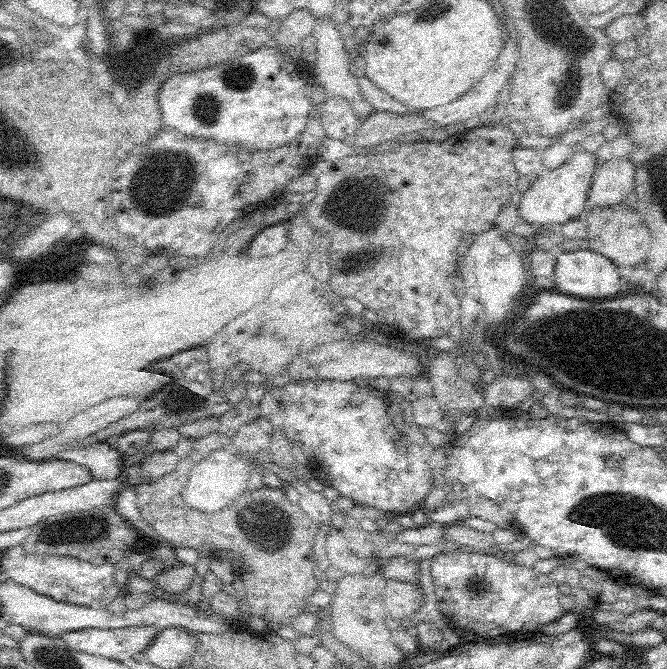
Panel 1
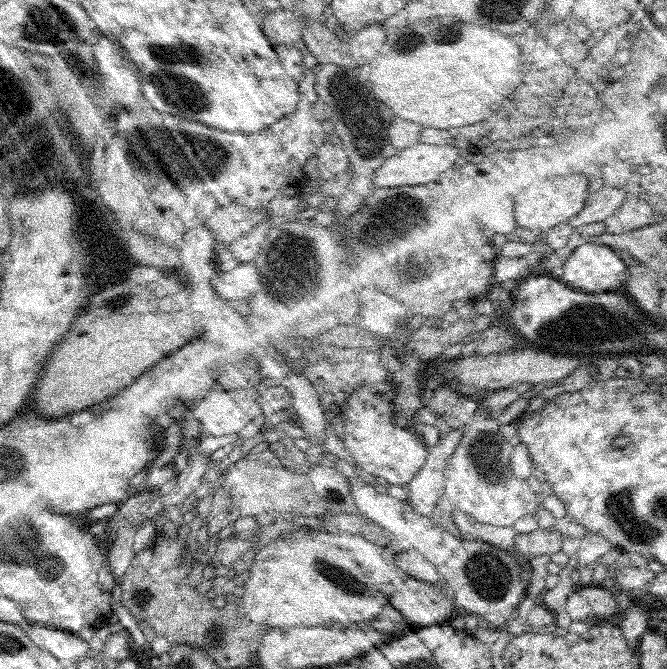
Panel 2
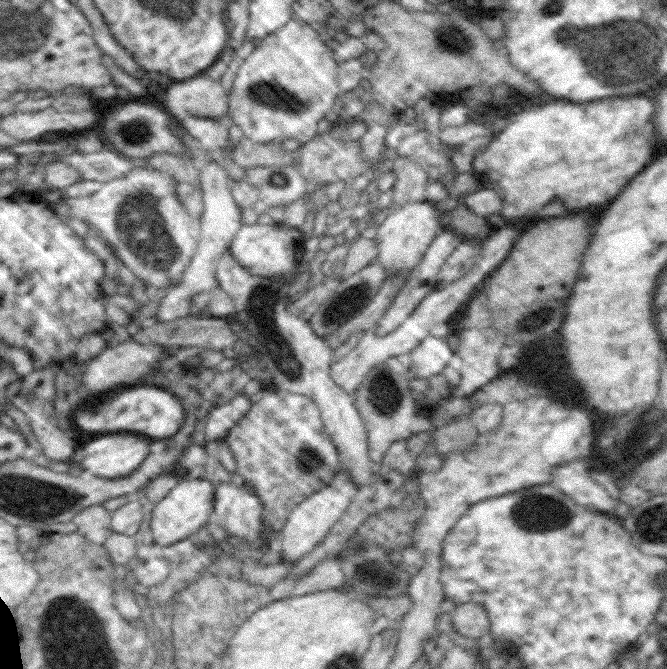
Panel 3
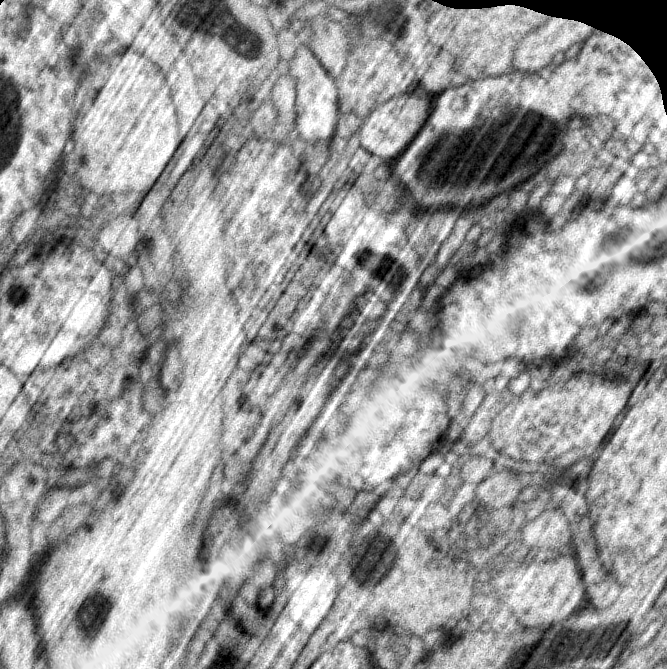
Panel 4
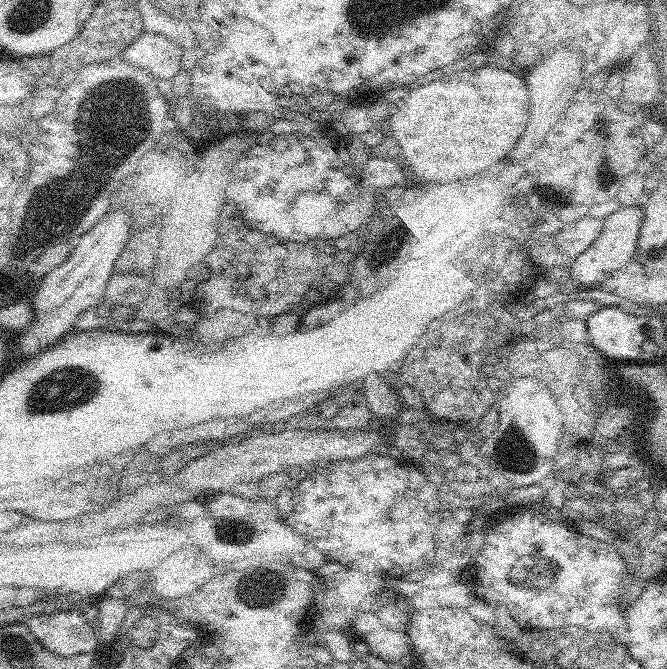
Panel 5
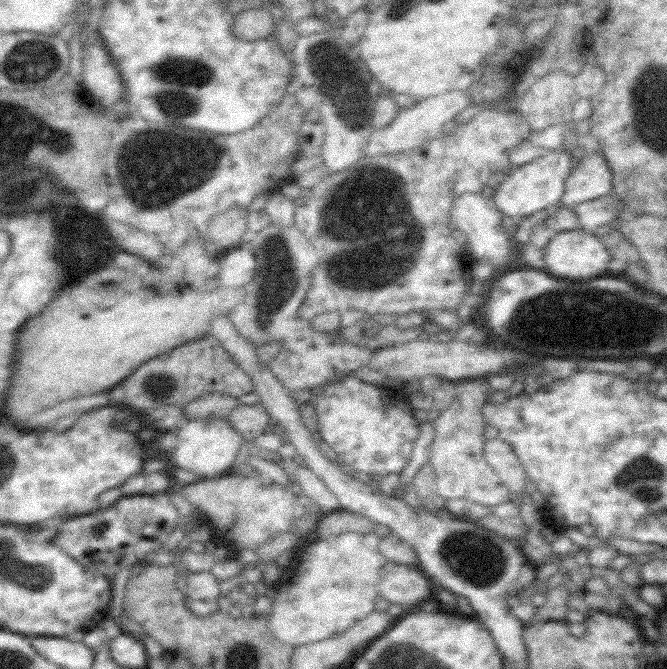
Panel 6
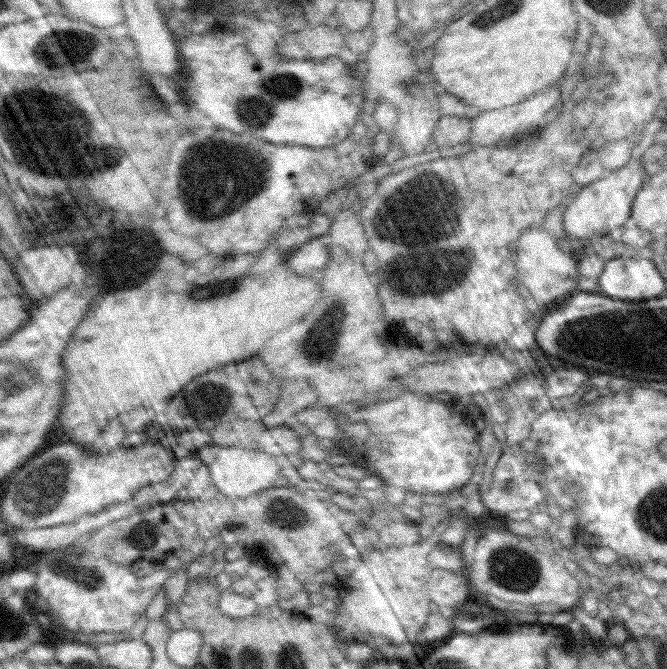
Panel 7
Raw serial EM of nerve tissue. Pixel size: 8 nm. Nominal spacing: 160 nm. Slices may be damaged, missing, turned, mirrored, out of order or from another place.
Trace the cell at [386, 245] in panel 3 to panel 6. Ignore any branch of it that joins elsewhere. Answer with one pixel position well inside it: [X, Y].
[208, 449]

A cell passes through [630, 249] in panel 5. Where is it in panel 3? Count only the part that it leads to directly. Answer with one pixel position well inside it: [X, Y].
[184, 509]

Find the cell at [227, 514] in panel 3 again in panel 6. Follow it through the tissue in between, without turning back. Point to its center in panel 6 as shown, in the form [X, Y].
[487, 242]

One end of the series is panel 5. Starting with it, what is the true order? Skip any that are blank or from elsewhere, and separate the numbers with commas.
5, 4, 1, 7, 6, 2, 3

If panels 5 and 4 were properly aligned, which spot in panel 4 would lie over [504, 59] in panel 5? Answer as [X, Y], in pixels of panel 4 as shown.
[100, 63]

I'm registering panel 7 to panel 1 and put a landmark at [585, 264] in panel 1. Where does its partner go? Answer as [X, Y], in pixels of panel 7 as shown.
[637, 267]

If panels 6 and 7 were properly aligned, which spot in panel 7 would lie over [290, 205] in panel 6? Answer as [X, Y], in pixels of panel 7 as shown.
[353, 206]

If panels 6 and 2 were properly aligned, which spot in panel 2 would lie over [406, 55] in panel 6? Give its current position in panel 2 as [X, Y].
[414, 90]

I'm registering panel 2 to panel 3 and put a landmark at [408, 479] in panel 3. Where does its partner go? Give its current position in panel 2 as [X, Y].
[300, 181]

